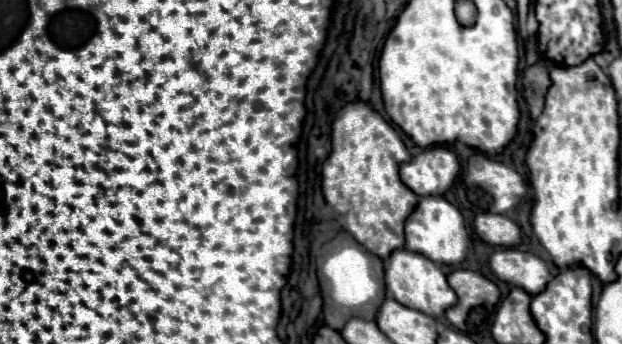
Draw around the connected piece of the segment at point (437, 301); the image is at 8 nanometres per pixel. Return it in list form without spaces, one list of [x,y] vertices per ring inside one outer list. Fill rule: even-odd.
[[[406,248],[394,250],[390,254],[390,258],[386,260],[386,290],[396,302],[400,302],[408,308],[420,310],[420,312],[434,316],[434,318],[442,318],[444,312],[458,302],[458,296],[450,288],[440,266],[434,264],[432,260],[428,260],[426,256],[414,254]]]

